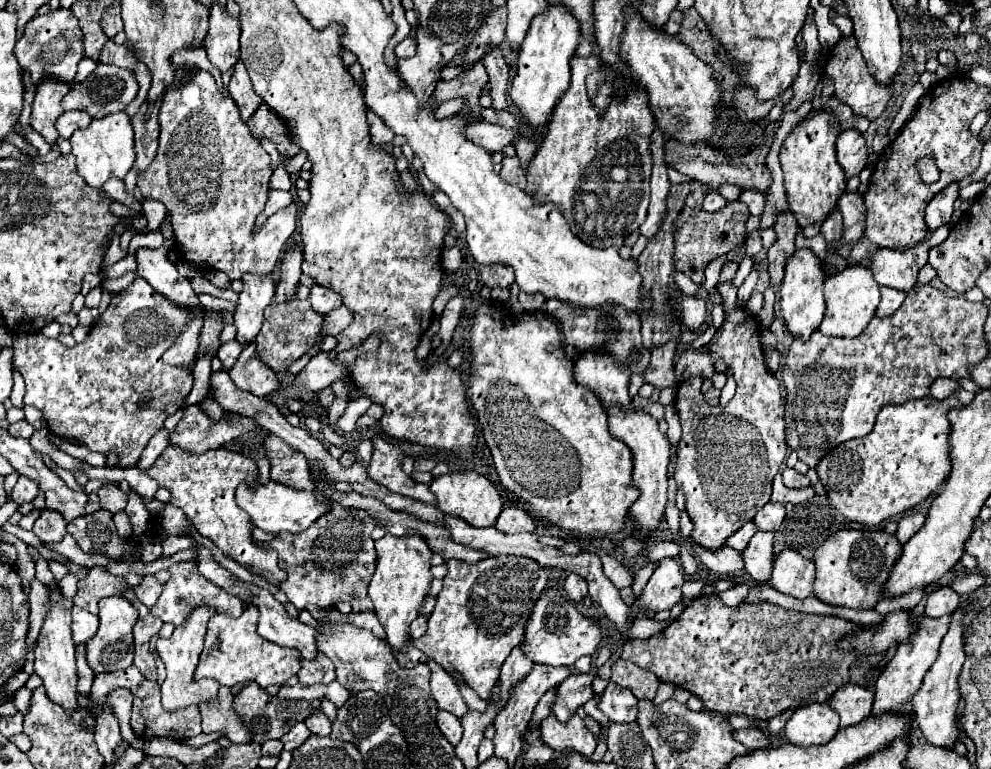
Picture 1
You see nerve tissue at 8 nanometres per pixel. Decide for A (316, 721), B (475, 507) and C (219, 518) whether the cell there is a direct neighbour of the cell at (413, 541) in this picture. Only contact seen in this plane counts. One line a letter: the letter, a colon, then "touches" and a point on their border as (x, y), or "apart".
A: apart
B: apart
C: apart

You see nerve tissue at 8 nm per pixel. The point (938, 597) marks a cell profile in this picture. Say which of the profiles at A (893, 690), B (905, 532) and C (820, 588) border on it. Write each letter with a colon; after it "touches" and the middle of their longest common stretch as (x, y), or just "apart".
A: touches (937, 617)
B: apart
C: apart

